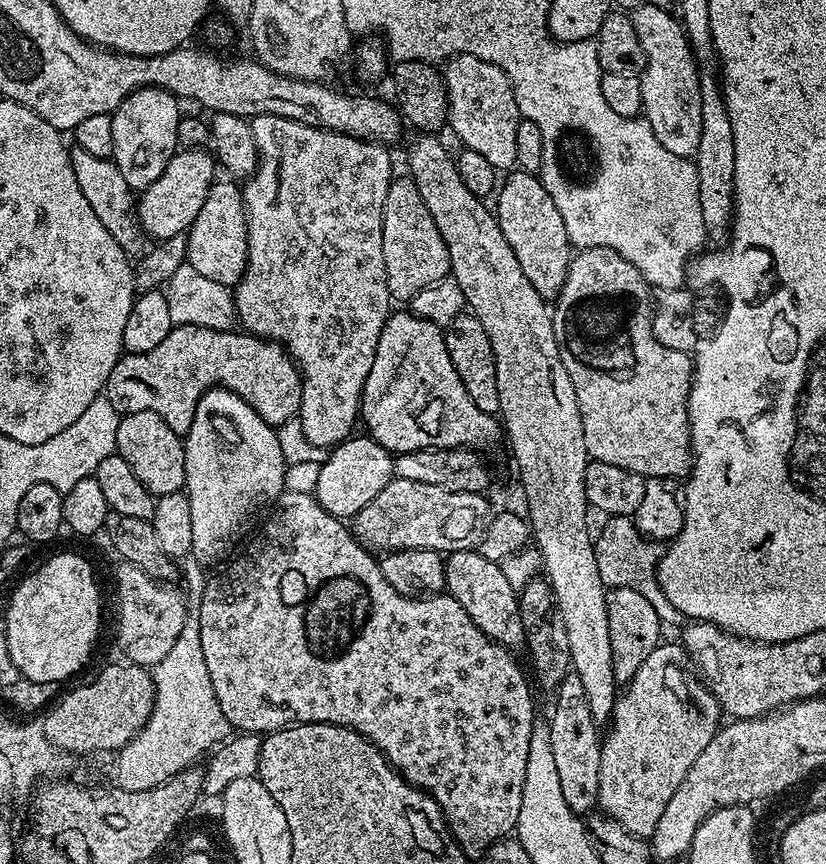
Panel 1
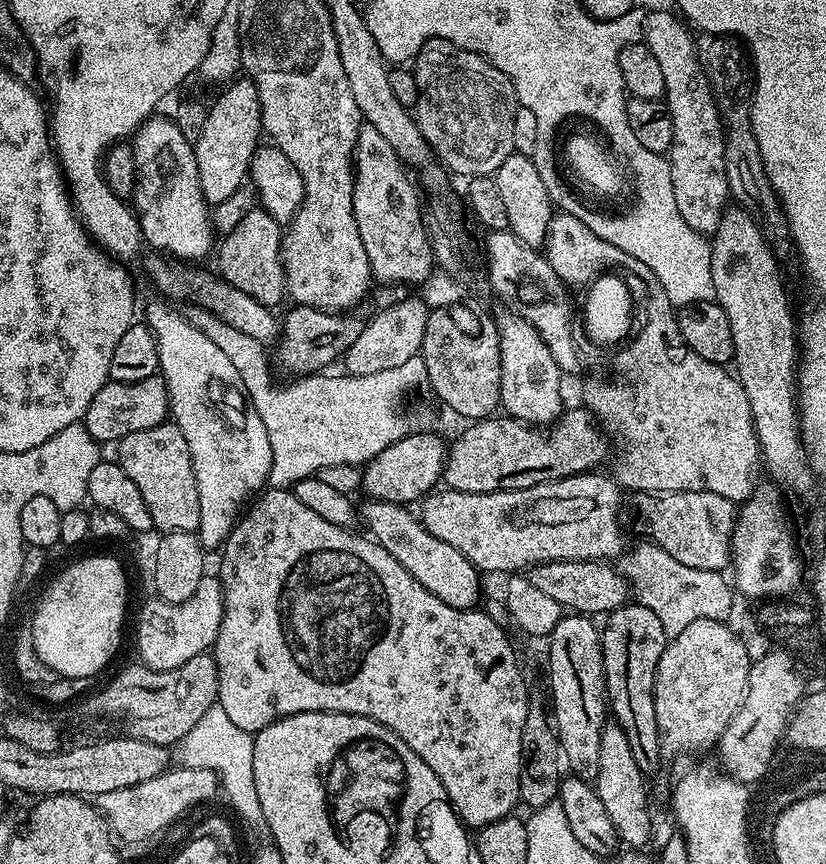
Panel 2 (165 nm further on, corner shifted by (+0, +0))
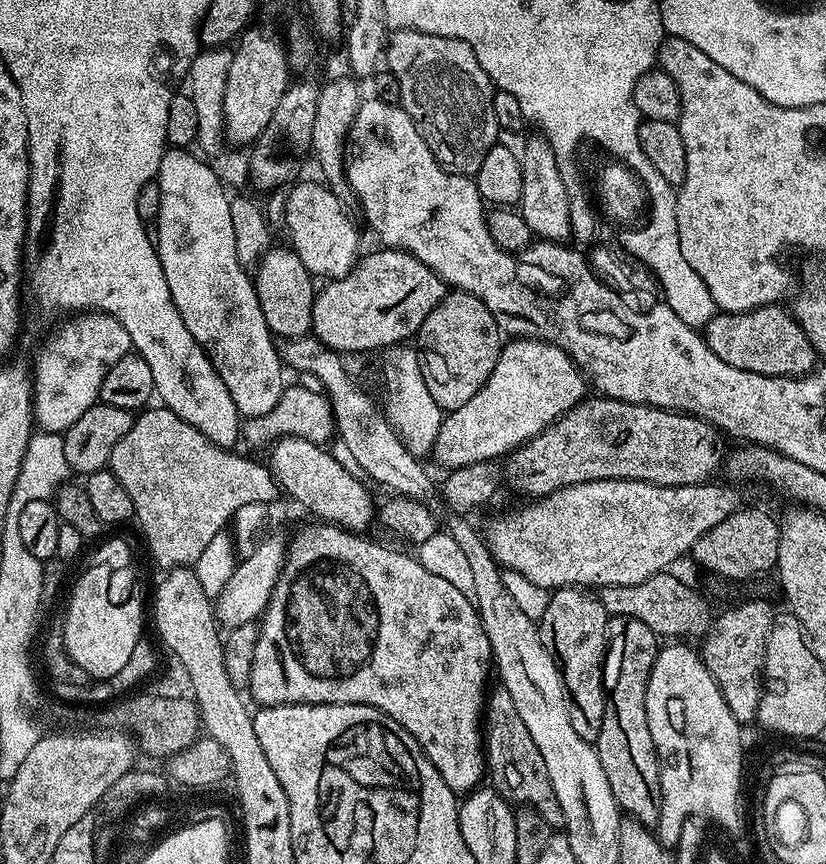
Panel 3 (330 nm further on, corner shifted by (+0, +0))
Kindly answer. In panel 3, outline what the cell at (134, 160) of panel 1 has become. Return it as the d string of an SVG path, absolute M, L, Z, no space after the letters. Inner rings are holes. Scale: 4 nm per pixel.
M169 147L165 151L154 181L160 191L160 209L154 221L154 243L156 253L160 255L162 274L166 274L166 286L170 286L172 301L178 314L182 314L182 322L186 322L186 330L190 330L212 359L241 417L251 418L270 414L270 410L278 406L278 398L282 398L286 387L286 368L281 363L277 341L266 326L266 318L262 318L262 306L258 302L253 277L235 254L230 196L224 193L225 181L209 161L208 164L199 160L192 150Z

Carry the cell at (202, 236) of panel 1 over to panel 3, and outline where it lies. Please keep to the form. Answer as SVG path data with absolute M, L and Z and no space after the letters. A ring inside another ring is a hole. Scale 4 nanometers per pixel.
M272 246L261 257L254 268L254 283L258 302L262 306L262 318L273 335L287 340L296 340L306 336L312 330L312 297L314 295L314 277L302 266L298 254L291 247Z

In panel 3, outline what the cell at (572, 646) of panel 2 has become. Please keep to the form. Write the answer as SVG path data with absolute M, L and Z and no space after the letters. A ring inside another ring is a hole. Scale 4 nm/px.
M579 587L555 589L549 595L546 614L539 620L540 637L556 659L568 691L570 723L584 740L595 742L602 730L604 717L604 657L608 651L608 621L602 602Z

